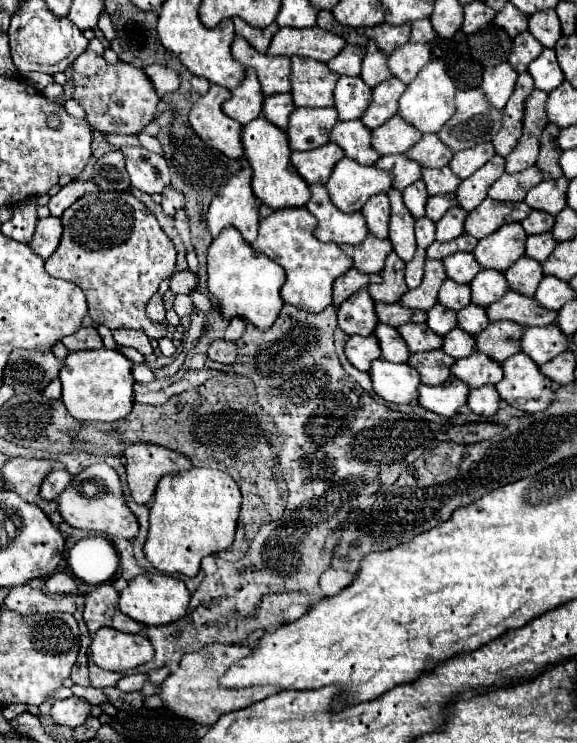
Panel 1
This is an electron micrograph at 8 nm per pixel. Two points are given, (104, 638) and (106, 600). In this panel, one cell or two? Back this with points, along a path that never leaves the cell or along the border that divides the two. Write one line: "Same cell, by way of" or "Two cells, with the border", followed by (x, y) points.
Two cells, with the border (92, 636), (100, 628), (103, 627), (114, 627), (116, 630), (119, 630), (120, 632), (130, 634), (139, 634), (144, 632)

